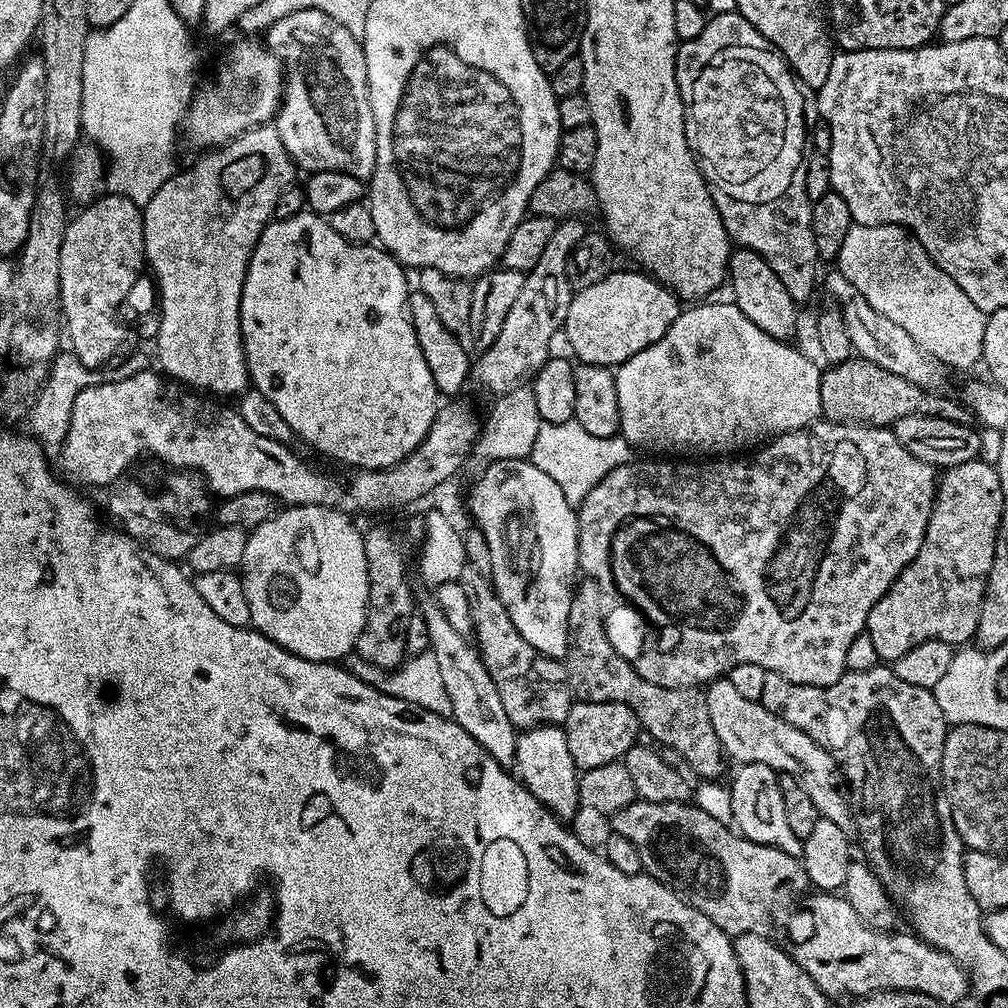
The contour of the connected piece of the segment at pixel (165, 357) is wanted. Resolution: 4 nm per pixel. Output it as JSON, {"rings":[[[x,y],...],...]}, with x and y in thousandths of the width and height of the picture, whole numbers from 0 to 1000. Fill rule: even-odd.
{"rings":[[[270,121],[244,129],[227,143],[203,150],[199,155],[202,156],[192,160],[184,171],[172,173],[141,206],[143,252],[159,285],[159,326],[153,344],[159,352],[157,365],[162,372],[214,395],[234,395],[248,384],[238,322],[242,273],[263,222],[270,218],[272,200],[295,178],[296,168]]]}

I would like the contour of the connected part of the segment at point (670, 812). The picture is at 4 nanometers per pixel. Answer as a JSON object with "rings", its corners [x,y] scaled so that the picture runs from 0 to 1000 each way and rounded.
{"rings":[[[632,792],[625,800],[610,806],[605,817],[606,824],[617,827],[617,831],[622,831],[631,840],[642,868],[668,881],[684,897],[703,909],[708,919],[712,919],[724,931],[745,925],[761,926],[761,921],[766,917],[766,900],[774,885],[794,885],[803,880],[802,868],[791,850],[763,837],[740,832],[733,824],[712,815],[712,812],[704,812],[700,804],[691,802],[687,796],[641,796]]]}

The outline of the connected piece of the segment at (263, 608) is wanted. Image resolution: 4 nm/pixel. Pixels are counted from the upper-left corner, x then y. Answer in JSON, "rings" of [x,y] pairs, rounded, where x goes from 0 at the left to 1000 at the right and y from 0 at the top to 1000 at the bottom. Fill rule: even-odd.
{"rings":[[[295,500],[283,503],[275,508],[272,514],[260,518],[260,522],[246,528],[240,574],[244,597],[248,601],[249,622],[259,627],[264,633],[268,633],[276,641],[280,641],[284,646],[291,647],[293,651],[299,651],[305,655],[337,657],[352,644],[355,629],[359,629],[359,621],[365,604],[365,559],[361,549],[361,533],[358,525],[353,525],[345,516],[348,515],[336,504],[320,504],[317,500]]]}

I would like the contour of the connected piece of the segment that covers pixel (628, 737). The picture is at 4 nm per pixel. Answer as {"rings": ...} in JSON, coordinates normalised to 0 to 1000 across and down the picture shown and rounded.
{"rings":[[[572,693],[565,700],[565,708],[562,708],[558,721],[562,728],[562,740],[565,740],[565,752],[569,752],[572,763],[575,764],[601,760],[601,756],[615,754],[637,730],[635,713],[625,700],[617,696]]]}

